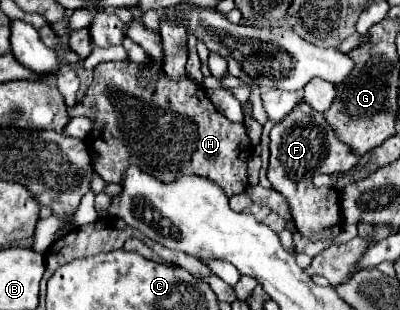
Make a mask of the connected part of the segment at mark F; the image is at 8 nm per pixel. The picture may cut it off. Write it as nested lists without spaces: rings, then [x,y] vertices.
[[[309,104],[297,106],[293,114],[271,128],[271,160],[267,178],[271,186],[281,192],[289,204],[293,224],[297,220],[297,230],[309,240],[325,240],[341,234],[341,214],[339,214],[339,192],[335,189],[316,188],[313,185],[315,174],[335,174],[349,172],[357,164],[359,156],[341,146],[323,114],[311,110]]]

